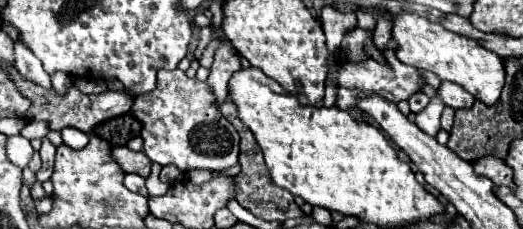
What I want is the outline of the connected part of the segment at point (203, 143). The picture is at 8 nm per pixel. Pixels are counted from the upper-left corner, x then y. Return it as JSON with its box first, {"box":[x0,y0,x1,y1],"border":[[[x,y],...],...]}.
{"box":[132,68,240,172],"border":[[[178,68],[176,70],[160,70],[156,88],[150,94],[136,96],[132,114],[142,124],[142,132],[140,132],[140,136],[144,140],[142,152],[152,162],[158,162],[160,166],[174,164],[182,172],[190,172],[196,168],[216,172],[216,170],[228,170],[238,164],[240,136],[238,136],[236,128],[222,116],[220,108],[214,102],[214,94],[210,94],[210,86],[206,86],[206,82],[200,82],[198,78],[188,78],[186,72],[182,72]]]}

